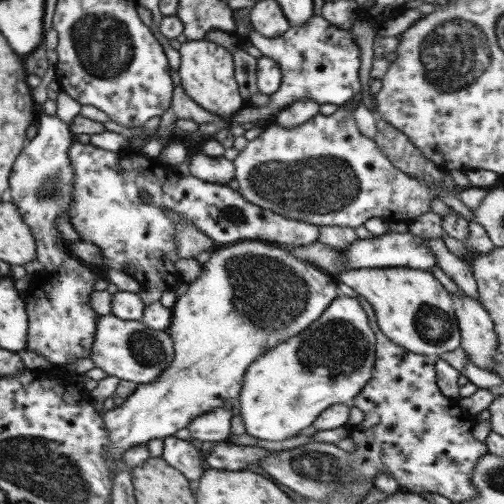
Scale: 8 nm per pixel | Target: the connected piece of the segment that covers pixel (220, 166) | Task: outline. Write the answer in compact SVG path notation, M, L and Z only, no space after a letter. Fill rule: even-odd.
M200 151L189 154L187 162L189 162L190 176L198 180L225 185L235 178L232 162L223 157L209 158Z

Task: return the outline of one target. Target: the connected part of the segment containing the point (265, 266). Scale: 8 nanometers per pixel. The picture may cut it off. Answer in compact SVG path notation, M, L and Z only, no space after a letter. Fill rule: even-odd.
M239 242L211 251L208 260L201 264L199 276L188 284L181 296L176 297L170 309L167 328L173 349L170 363L155 380L137 385L125 401L116 407L110 406L102 416L111 442L104 457L110 461L121 459L129 447L146 444L152 438L162 440L186 428L194 417L209 412L211 408L222 408L226 400L231 403L238 400L243 375L249 364L267 348L305 330L339 296L331 275L311 265L283 248L259 242Z

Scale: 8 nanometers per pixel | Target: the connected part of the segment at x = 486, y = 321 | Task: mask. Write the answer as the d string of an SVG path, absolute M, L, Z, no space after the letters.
M450 294L460 332L460 347L477 368L490 370L496 336L488 312L470 296Z

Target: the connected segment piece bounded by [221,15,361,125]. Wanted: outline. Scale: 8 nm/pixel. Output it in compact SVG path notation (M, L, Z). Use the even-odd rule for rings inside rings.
M312 15L301 26L291 26L275 38L259 34L252 28L246 34L248 45L252 44L267 58L273 59L281 71L279 88L271 95L271 101L263 107L244 104L230 116L223 118L227 123L256 122L267 124L273 120L277 111L299 99L311 99L319 104L336 104L349 102L361 90L357 79L360 67L360 54L357 43L351 39L349 29L337 28L323 17Z

